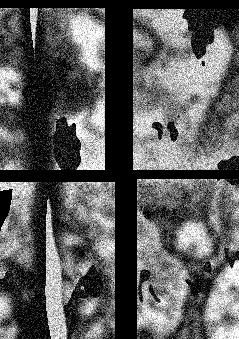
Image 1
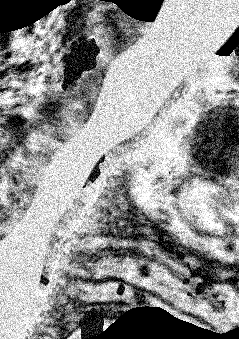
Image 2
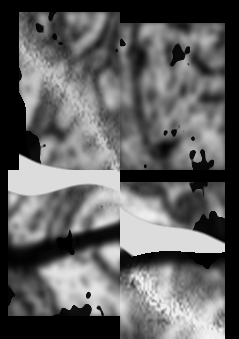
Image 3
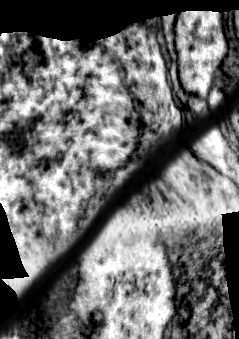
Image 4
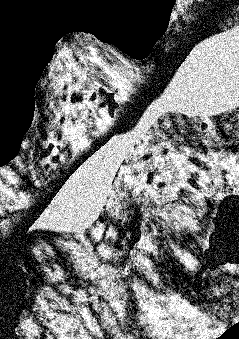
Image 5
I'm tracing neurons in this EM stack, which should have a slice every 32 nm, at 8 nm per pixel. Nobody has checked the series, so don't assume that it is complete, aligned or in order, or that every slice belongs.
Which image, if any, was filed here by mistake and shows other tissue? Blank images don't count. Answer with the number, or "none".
5

